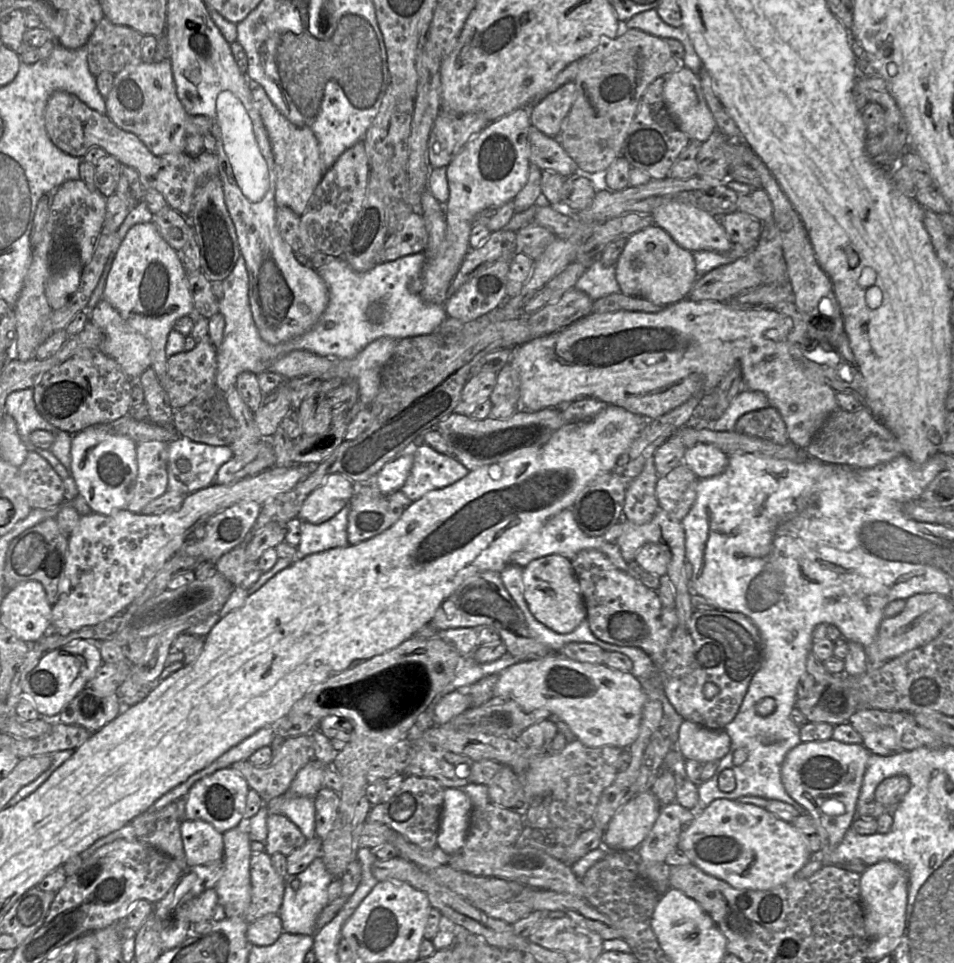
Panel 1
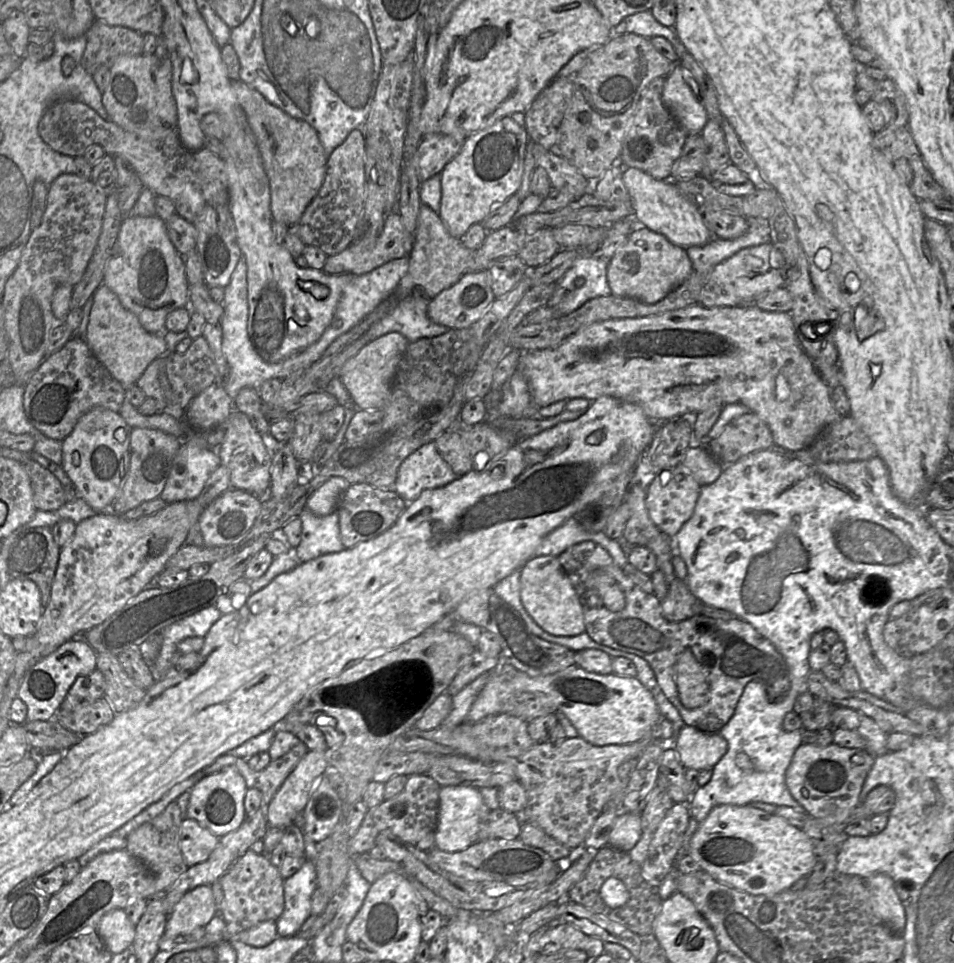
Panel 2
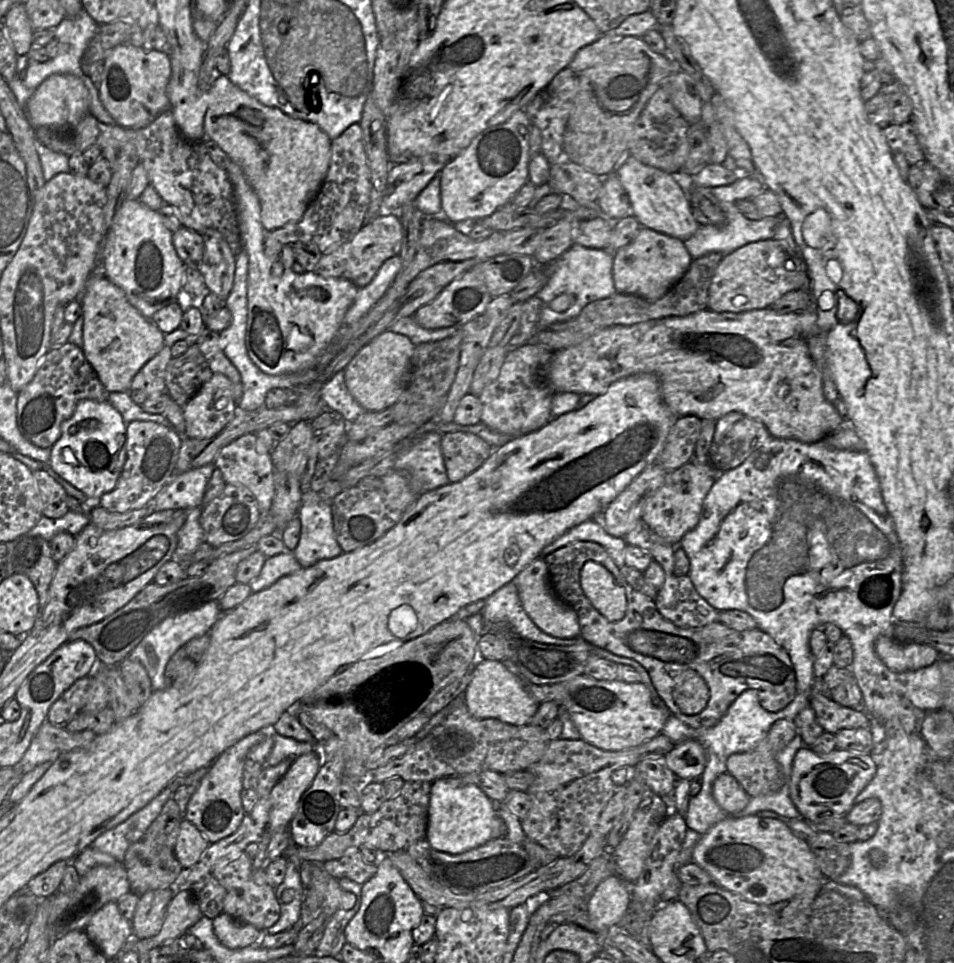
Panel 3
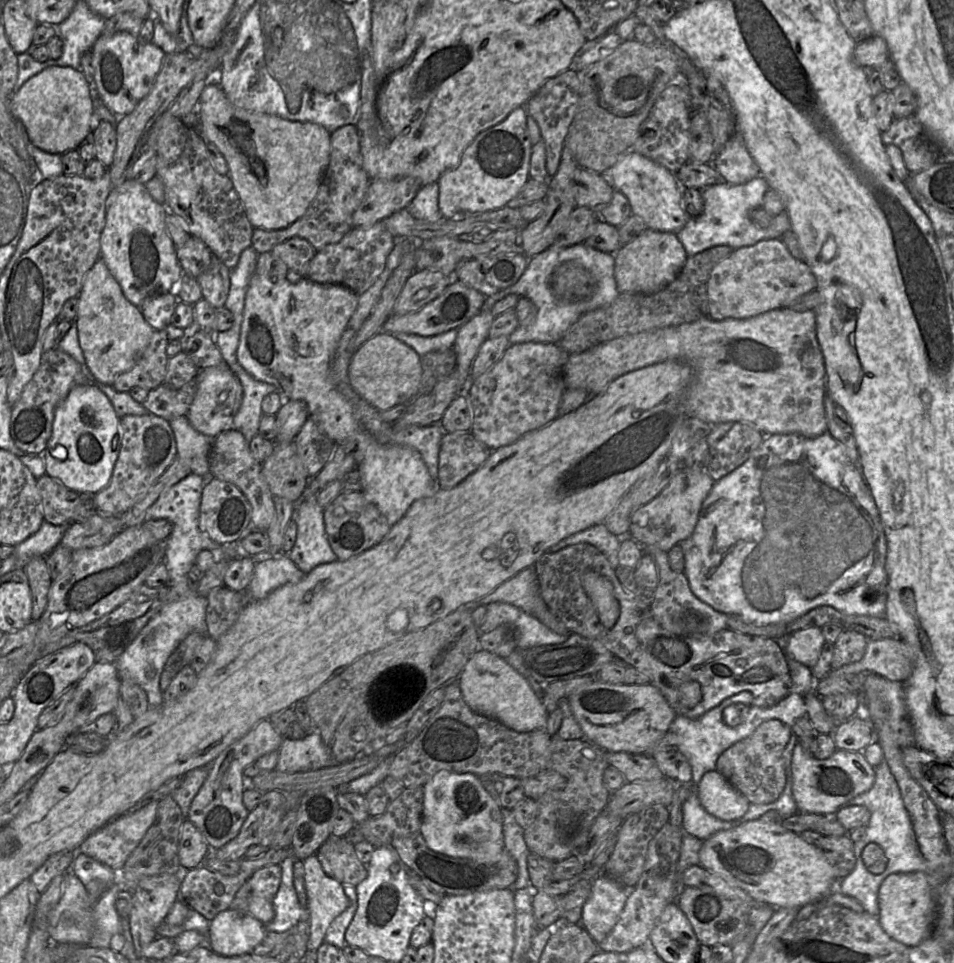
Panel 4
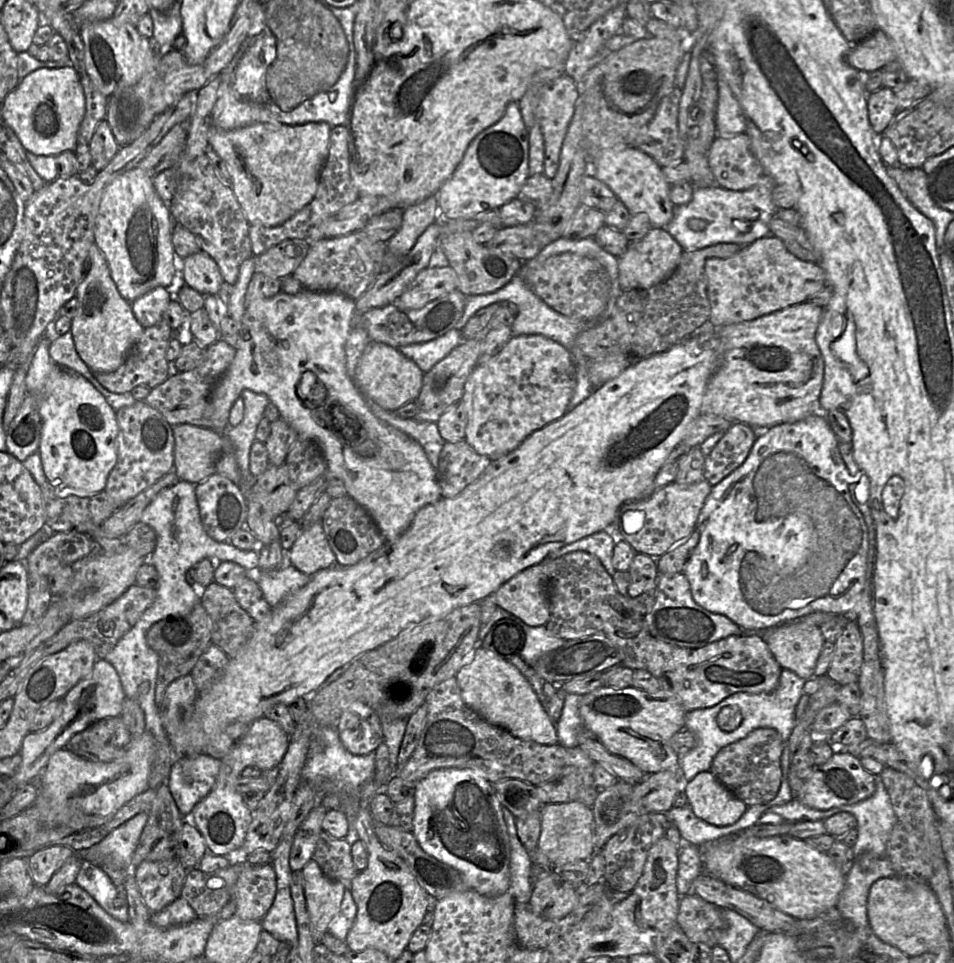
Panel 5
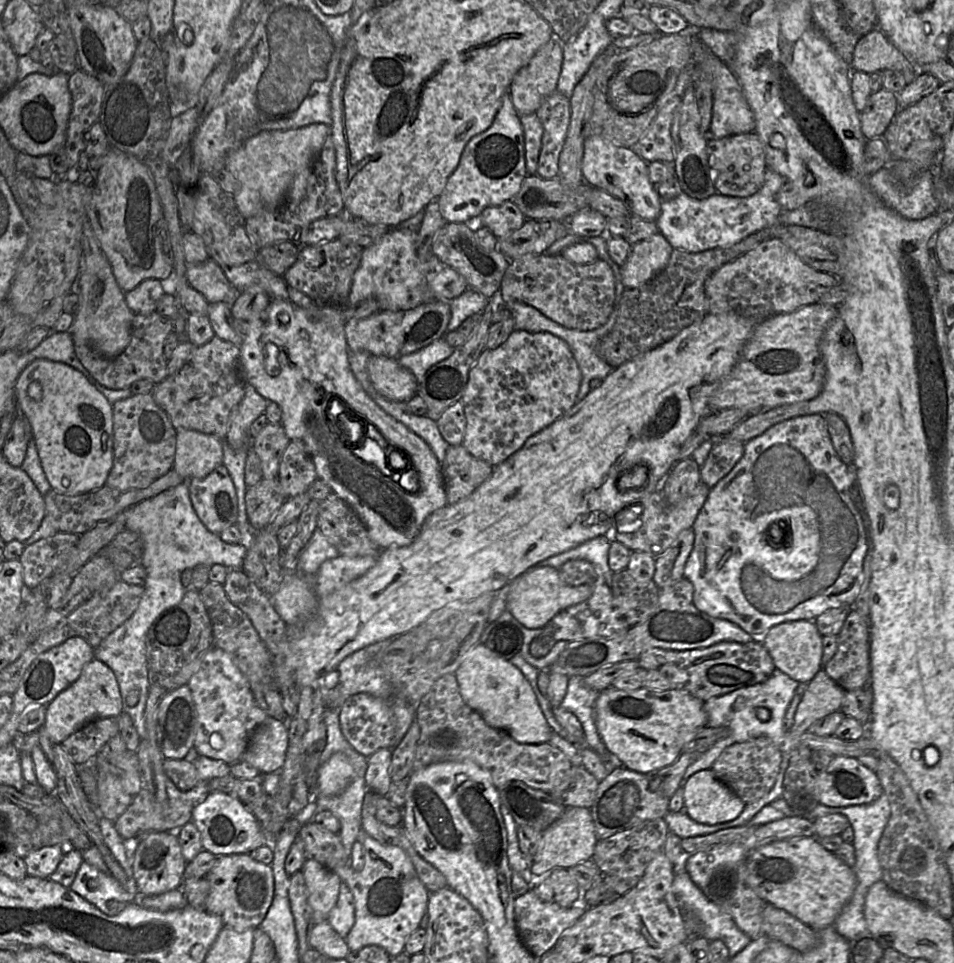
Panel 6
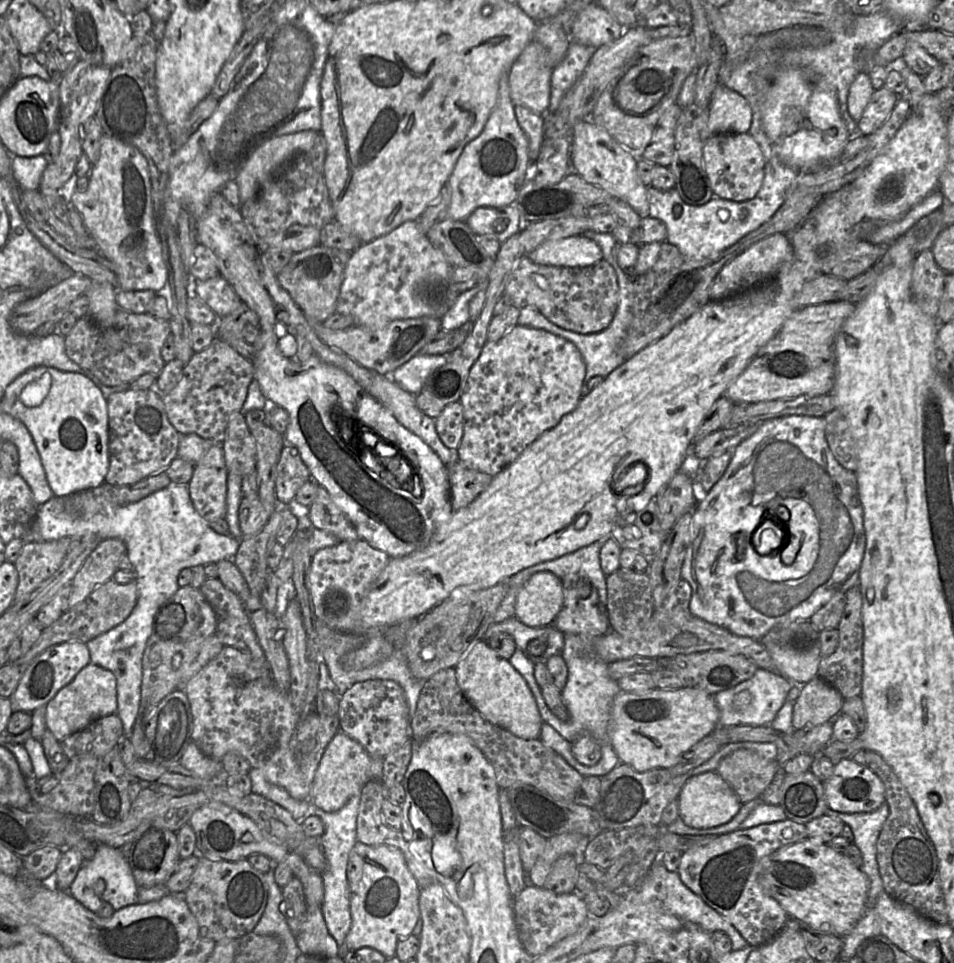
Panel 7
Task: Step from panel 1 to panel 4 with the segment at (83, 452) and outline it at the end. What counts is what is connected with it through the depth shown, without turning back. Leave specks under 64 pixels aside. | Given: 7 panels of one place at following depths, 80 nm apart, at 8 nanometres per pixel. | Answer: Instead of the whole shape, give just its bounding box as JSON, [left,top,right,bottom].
[43,385,121,493]

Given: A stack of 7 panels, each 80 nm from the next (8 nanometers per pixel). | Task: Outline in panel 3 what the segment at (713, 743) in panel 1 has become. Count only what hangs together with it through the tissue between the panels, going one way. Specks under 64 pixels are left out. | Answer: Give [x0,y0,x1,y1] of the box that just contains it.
[666,740,707,779]

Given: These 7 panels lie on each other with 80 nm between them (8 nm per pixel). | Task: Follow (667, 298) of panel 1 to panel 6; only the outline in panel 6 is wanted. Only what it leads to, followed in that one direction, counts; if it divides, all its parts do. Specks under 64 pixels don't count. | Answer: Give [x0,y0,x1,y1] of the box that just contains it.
[620,232,673,288]

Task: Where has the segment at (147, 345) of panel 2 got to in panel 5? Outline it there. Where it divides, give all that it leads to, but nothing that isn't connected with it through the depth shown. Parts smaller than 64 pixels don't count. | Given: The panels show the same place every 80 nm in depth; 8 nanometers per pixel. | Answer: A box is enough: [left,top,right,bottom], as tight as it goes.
[71,243,144,373]

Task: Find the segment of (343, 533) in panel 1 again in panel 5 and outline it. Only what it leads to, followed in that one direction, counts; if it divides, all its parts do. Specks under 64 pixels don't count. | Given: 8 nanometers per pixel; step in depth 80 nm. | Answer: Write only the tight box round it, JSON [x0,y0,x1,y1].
[286,521,336,576]

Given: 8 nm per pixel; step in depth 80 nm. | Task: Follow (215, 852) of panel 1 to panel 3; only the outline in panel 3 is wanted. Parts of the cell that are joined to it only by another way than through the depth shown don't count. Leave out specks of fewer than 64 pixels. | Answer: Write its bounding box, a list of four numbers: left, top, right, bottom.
[175,819,210,869]

